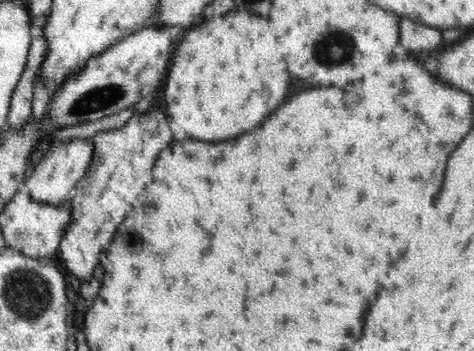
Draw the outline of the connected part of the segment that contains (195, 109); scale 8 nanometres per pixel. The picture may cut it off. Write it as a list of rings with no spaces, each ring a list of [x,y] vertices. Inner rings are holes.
[[[232,10],[224,16],[214,16],[200,28],[185,34],[175,47],[172,64],[166,78],[166,112],[186,132],[198,140],[230,140],[262,122],[270,110],[276,110],[288,96],[290,72],[284,60],[280,42],[274,38],[268,20],[242,10]]]

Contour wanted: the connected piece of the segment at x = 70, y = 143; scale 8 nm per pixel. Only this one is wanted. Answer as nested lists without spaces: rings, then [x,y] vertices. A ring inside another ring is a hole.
[[[72,138],[61,144],[52,145],[39,160],[36,168],[28,172],[22,189],[32,201],[38,204],[58,207],[64,205],[75,189],[76,184],[84,178],[93,157],[93,146],[88,140]]]

